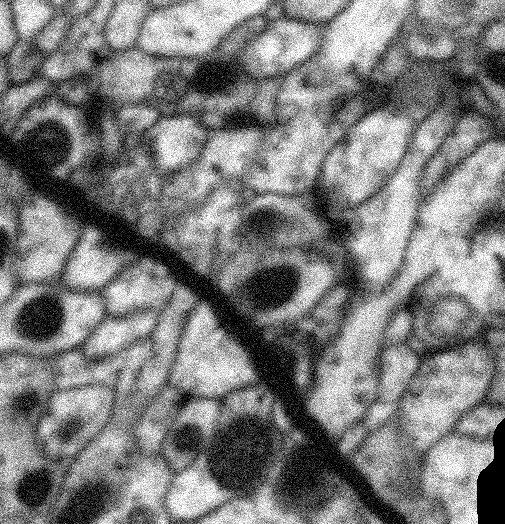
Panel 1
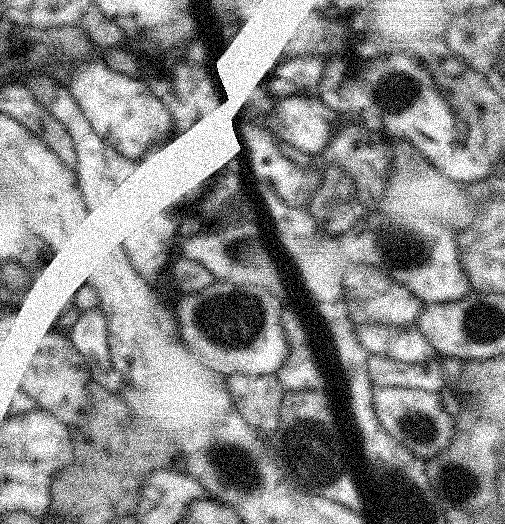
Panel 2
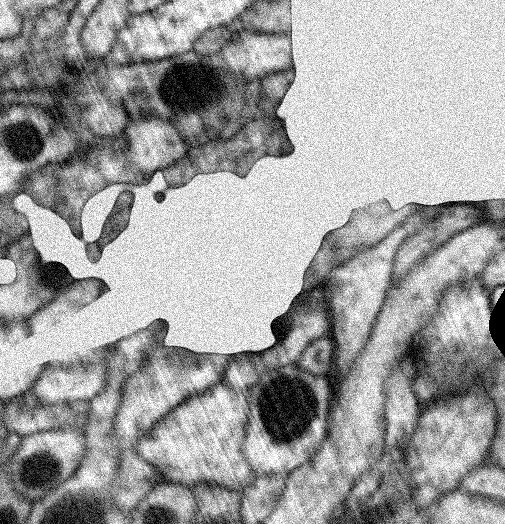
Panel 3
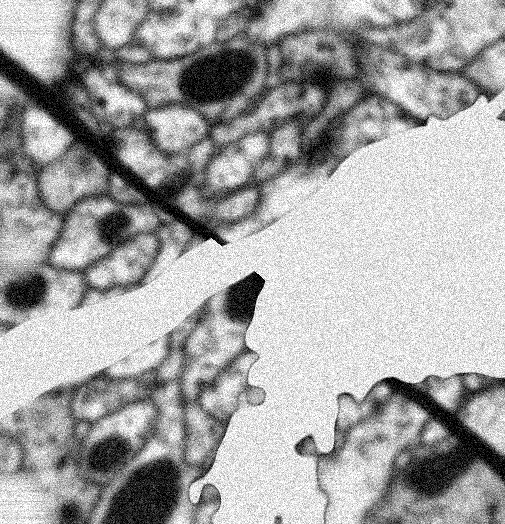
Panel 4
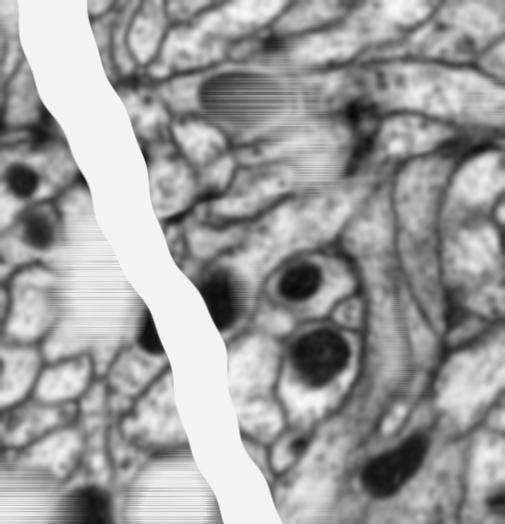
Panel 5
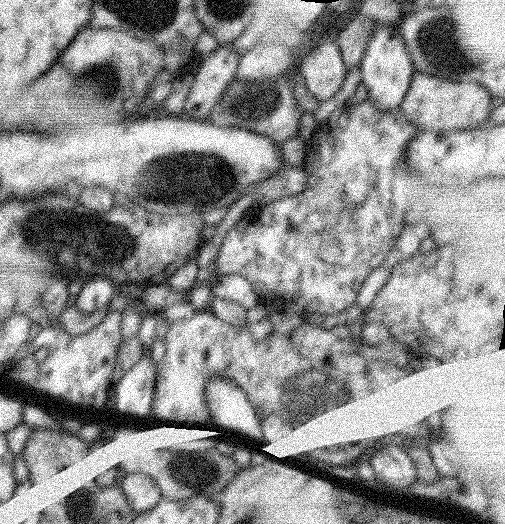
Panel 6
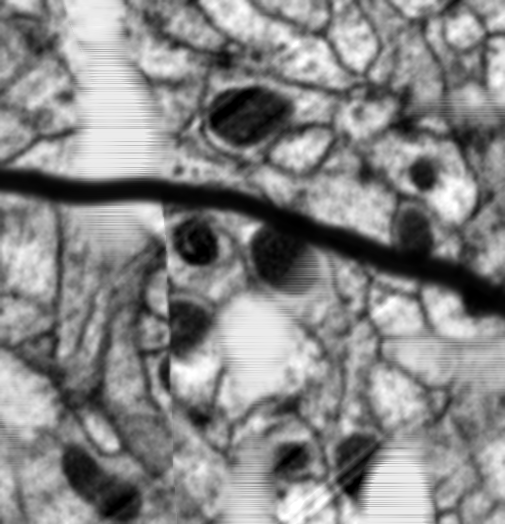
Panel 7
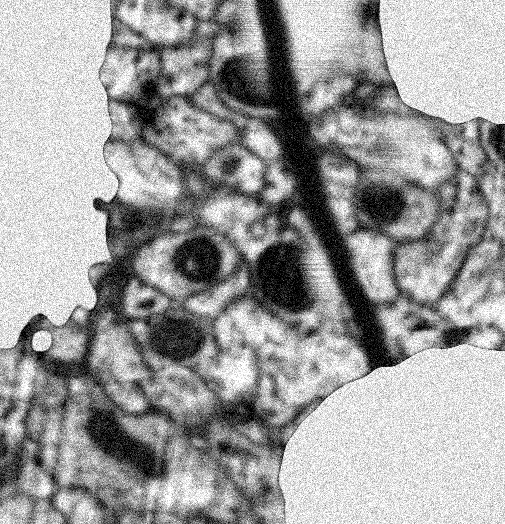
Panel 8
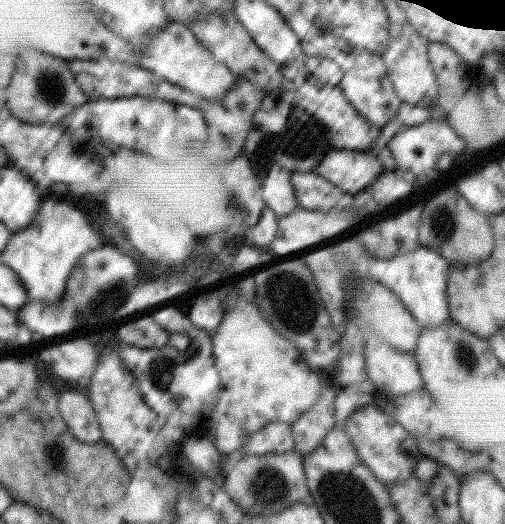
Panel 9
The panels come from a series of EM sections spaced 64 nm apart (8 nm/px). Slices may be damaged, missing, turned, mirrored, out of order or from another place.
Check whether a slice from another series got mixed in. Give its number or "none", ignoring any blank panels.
6

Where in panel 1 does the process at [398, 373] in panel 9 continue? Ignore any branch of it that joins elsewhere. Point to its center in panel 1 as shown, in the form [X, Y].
[113, 335]

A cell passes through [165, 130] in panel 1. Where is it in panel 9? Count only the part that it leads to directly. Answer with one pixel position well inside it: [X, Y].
[347, 171]

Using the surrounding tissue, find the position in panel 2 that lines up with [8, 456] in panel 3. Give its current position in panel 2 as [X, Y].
[450, 412]

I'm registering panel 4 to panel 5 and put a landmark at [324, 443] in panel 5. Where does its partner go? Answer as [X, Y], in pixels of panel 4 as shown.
[357, 450]

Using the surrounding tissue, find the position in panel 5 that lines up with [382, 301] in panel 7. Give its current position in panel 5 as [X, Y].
[78, 366]

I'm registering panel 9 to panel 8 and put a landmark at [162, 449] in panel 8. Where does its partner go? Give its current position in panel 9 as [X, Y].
[107, 485]

